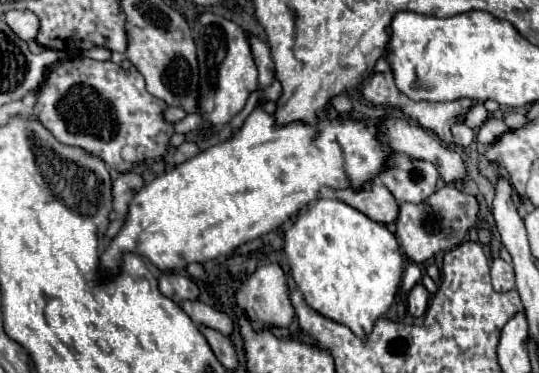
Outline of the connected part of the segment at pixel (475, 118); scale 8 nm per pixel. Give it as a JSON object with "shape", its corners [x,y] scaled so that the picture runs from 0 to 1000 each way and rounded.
{"shape":[[[885,276],[885,282],[878,282],[878,287],[870,292],[870,303],[866,303],[866,314],[863,314],[863,335],[870,335],[878,351],[885,351],[885,346],[904,324],[904,314],[907,314],[904,292],[900,292],[892,276]]]}

